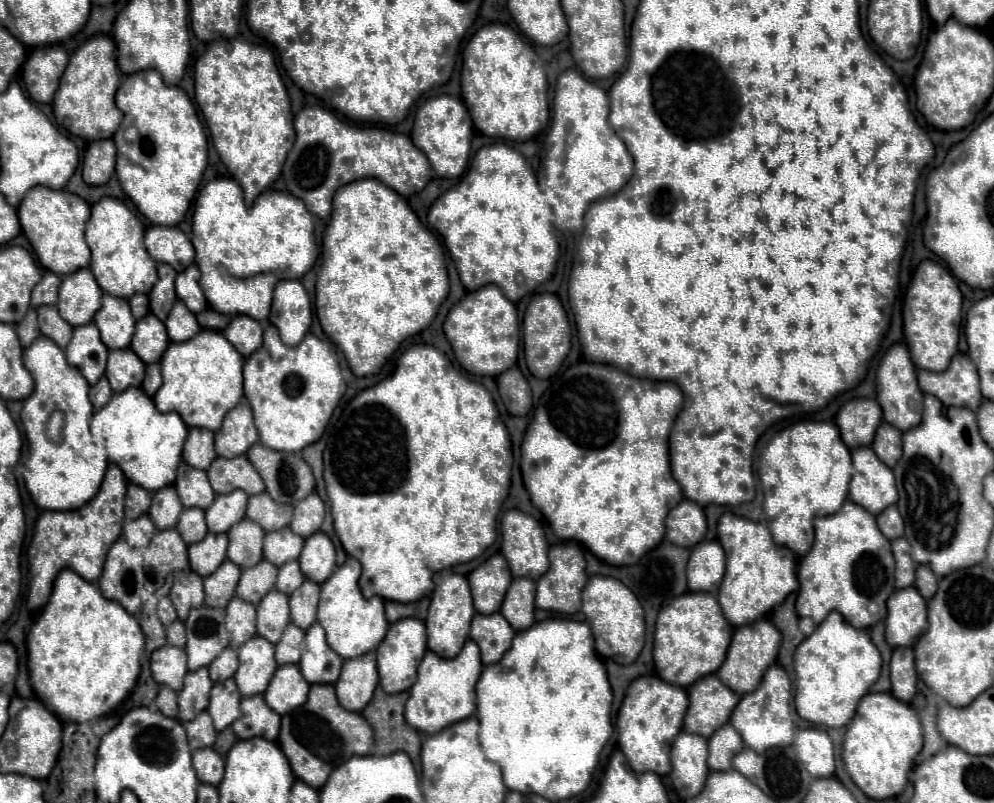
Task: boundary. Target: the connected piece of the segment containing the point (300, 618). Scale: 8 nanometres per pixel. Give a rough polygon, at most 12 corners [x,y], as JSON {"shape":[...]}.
{"shape":[[305,580],[289,596],[291,622],[307,630],[315,622],[319,584]]}

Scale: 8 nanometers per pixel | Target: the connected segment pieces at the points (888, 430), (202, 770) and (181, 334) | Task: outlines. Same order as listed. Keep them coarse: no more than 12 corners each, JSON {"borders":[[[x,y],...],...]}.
{"borders":[[[883,422],[871,448],[893,468],[901,458],[901,432]],[[213,748],[195,750],[199,782],[219,786],[225,764]],[[179,300],[165,326],[173,342],[185,342],[201,330],[195,314]]]}

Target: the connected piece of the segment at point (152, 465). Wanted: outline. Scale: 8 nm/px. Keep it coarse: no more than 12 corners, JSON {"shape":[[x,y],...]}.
{"shape":[[141,388],[93,422],[109,462],[149,492],[175,482],[189,430]]}

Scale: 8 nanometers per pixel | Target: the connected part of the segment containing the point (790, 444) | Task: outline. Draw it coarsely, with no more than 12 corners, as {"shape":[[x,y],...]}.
{"shape":[[831,421],[761,454],[767,526],[805,556],[813,520],[847,500],[851,454]]}

